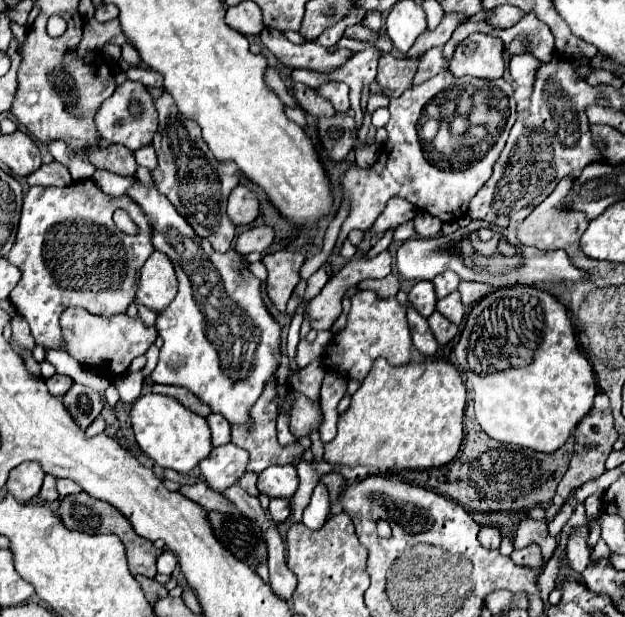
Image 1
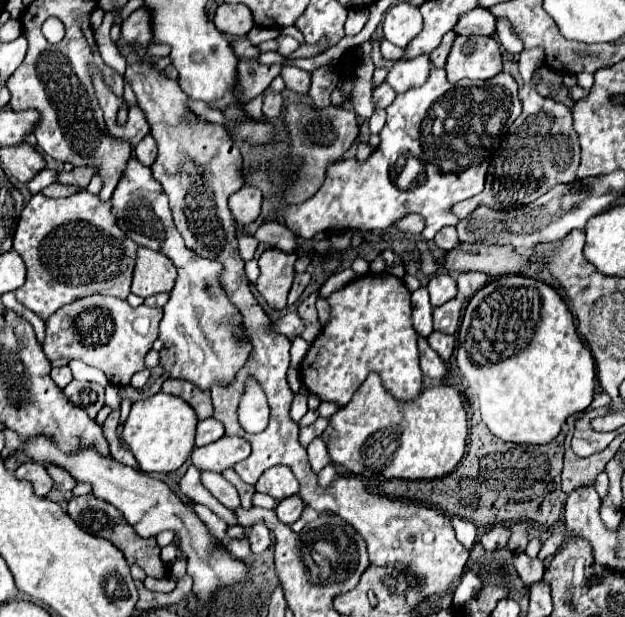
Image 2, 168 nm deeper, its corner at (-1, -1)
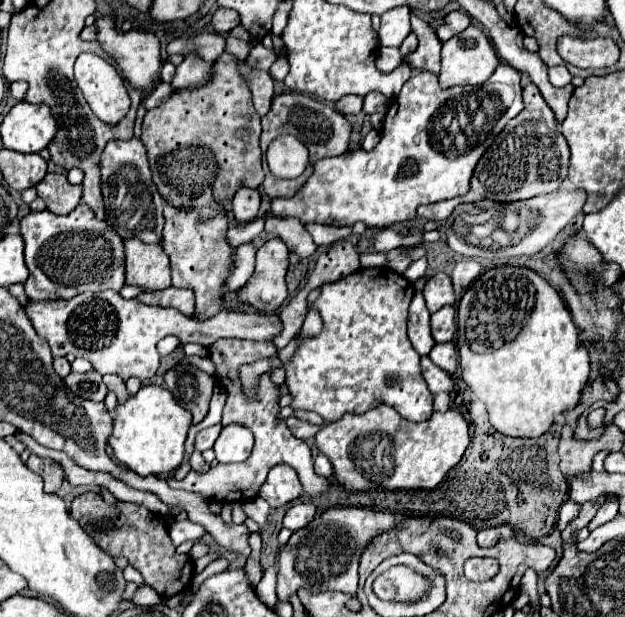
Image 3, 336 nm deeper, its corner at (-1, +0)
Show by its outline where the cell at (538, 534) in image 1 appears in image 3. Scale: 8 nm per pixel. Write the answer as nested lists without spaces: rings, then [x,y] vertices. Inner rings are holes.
[[[565,501],[563,507],[560,507],[558,521],[556,524],[557,529],[562,532],[567,525],[578,516],[579,505],[573,501]]]

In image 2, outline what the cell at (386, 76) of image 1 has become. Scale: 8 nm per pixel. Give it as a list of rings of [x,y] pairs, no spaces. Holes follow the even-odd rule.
[[[383,82],[379,88],[373,90],[373,100],[377,104],[377,108],[387,108],[393,100],[395,100],[395,90],[391,90],[391,86],[387,86],[387,82]]]

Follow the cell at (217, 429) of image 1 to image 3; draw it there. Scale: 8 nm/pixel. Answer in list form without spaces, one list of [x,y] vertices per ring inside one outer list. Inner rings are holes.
[[[219,423],[213,425],[213,427],[207,427],[207,429],[203,429],[203,431],[199,431],[199,433],[197,433],[197,439],[195,439],[195,449],[197,449],[197,451],[207,451],[207,449],[211,449],[211,447],[215,445],[219,433],[221,433],[221,425],[219,425]]]

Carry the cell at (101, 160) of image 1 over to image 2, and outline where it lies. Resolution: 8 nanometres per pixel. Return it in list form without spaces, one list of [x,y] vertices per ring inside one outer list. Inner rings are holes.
[[[75,166],[71,172],[59,172],[57,182],[61,184],[77,184],[81,188],[87,188],[89,180],[97,174],[97,168],[93,166]]]

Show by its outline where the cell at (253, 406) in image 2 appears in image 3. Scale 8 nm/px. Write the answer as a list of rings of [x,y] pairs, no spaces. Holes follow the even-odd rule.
[[[377,267],[377,269],[359,269],[353,275],[347,275],[335,283],[321,285],[321,295],[311,303],[315,311],[319,311],[323,329],[315,337],[301,337],[301,343],[297,345],[293,357],[283,363],[279,357],[275,359],[263,359],[243,365],[241,367],[241,381],[245,387],[247,397],[253,397],[257,377],[269,369],[281,367],[285,369],[285,383],[289,387],[289,395],[293,397],[291,407],[293,409],[307,409],[319,413],[325,423],[333,423],[341,419],[345,413],[361,415],[369,409],[377,407],[379,403],[391,405],[399,411],[399,415],[407,421],[427,421],[433,415],[433,395],[427,389],[427,383],[423,381],[421,367],[419,367],[419,355],[415,353],[409,337],[407,337],[407,309],[411,303],[415,289],[413,283],[409,283],[403,275],[391,271],[389,267]]]

